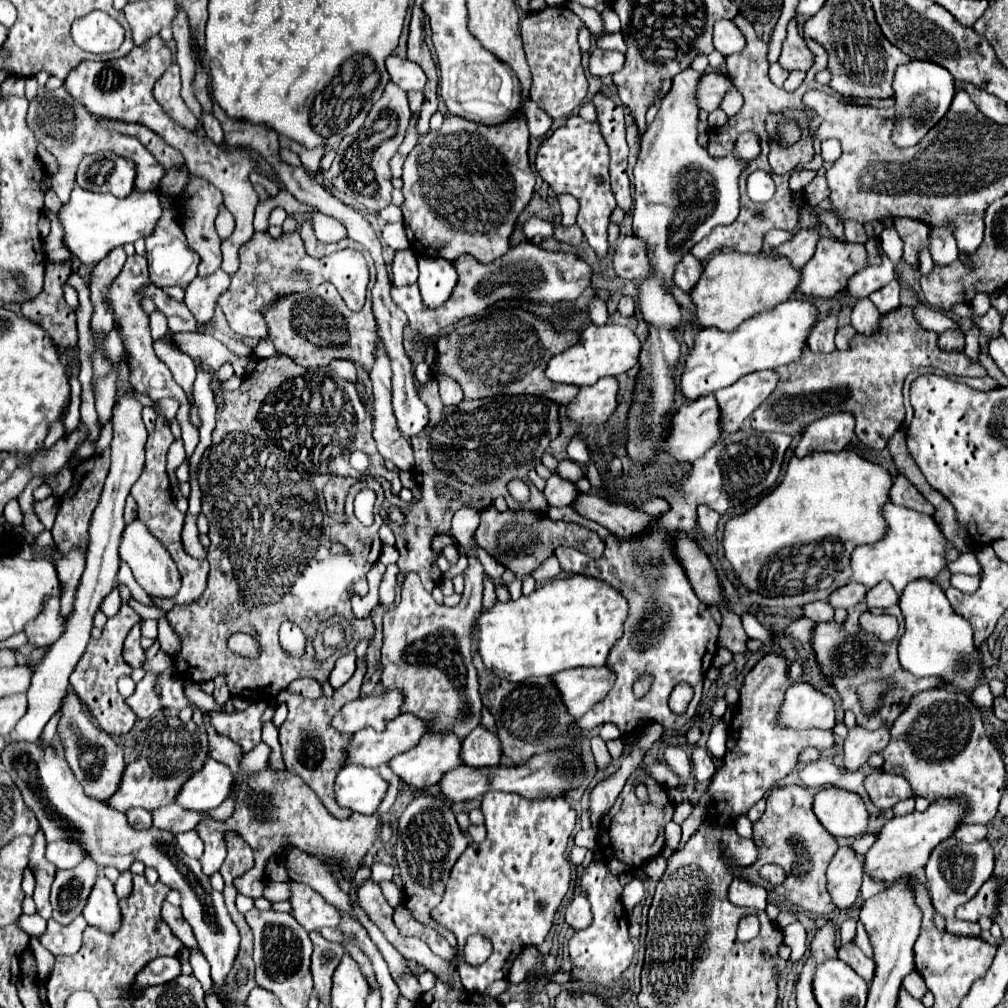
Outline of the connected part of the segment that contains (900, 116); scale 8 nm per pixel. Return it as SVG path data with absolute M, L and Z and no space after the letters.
M909 61L905 65L899 65L899 69L895 71L893 91L897 109L893 143L897 147L911 147L917 145L925 137L925 133L947 113L955 95L955 81L945 67L927 61Z

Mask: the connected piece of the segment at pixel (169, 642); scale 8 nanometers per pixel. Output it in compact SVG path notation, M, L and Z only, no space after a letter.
M159 617L157 625L159 625L159 637L157 639L161 643L161 651L173 659L175 651L179 651L179 635L175 635L173 627L169 625L169 621L165 617Z

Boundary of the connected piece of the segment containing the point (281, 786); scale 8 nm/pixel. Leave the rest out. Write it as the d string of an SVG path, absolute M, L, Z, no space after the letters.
M203 715L209 741L209 757L213 757L219 763L225 763L231 767L235 777L235 787L231 795L237 799L237 807L231 819L225 823L221 821L201 821L195 829L199 831L199 837L205 843L205 853L199 859L203 865L203 871L208 876L218 872L222 861L222 854L226 854L225 831L239 831L239 835L251 845L255 855L255 865L249 869L243 877L237 877L235 885L241 895L247 895L251 899L257 899L263 895L265 889L265 865L269 857L283 855L289 845L297 845L299 849L317 855L321 861L327 857L333 857L339 865L347 865L349 871L357 871L363 855L373 847L377 841L377 813L375 815L359 815L353 813L349 819L335 819L329 815L329 811L323 807L319 797L293 773L289 771L271 771L263 769L257 773L257 777L241 779L237 777L239 761L243 757L243 751L238 744L224 735L216 732L209 721L209 715Z

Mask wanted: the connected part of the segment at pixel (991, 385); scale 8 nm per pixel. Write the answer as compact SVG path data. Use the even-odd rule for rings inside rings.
M989 376L982 377L982 380L981 378L962 378L960 381L980 391L989 391L998 387L997 382Z

